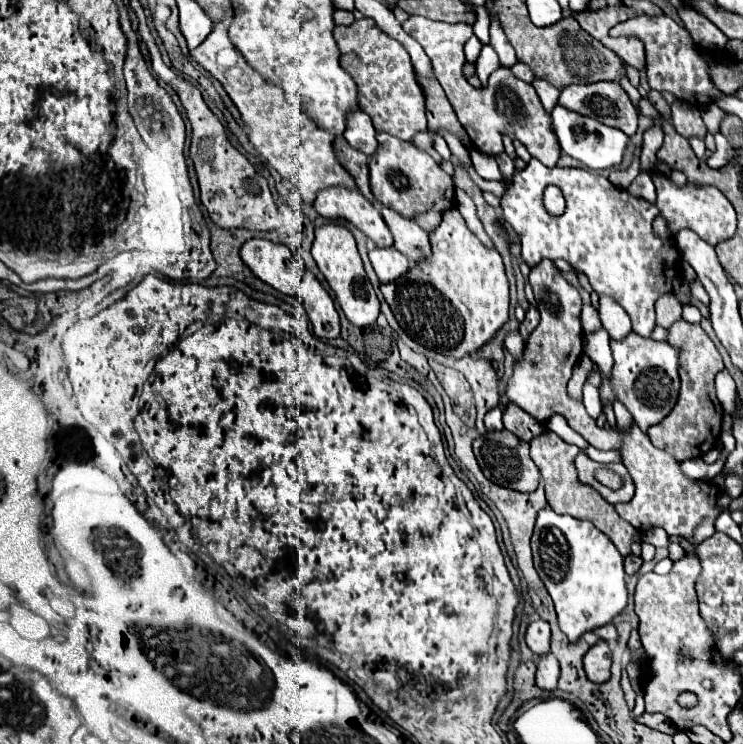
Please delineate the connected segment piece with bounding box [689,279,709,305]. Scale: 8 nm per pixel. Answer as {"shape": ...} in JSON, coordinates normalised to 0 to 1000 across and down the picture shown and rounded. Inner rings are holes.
{"shape":[[[939,375],[927,379],[930,395],[949,410],[954,410],[954,398]]]}

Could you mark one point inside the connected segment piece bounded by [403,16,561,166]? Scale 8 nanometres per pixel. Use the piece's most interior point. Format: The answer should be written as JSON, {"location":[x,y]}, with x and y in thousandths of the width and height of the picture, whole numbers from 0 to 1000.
{"location":[697,149]}

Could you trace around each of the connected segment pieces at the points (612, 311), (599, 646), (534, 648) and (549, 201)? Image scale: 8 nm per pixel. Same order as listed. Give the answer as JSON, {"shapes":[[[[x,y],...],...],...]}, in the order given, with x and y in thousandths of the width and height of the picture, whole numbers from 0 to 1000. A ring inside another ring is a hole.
{"shapes":[[[[806,398],[806,425],[820,452],[844,452],[849,446],[849,430],[836,411],[814,398]]],[[[806,860],[793,871],[785,884],[785,898],[790,911],[801,919],[812,919],[817,911],[822,911],[822,871],[814,860]]],[[[720,833],[709,844],[709,868],[720,882],[742,876],[742,844],[734,833]]],[[[736,250],[734,253],[734,280],[742,288],[755,288],[760,282],[760,266],[758,258],[750,250]]]]}

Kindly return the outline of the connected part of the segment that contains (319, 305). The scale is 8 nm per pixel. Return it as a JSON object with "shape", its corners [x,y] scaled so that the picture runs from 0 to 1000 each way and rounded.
{"shape":[[[416,363],[408,366],[405,374],[405,403],[413,417],[413,425],[421,435],[421,444],[429,454],[454,454],[456,452],[456,422],[448,401],[432,384],[427,371]]]}

